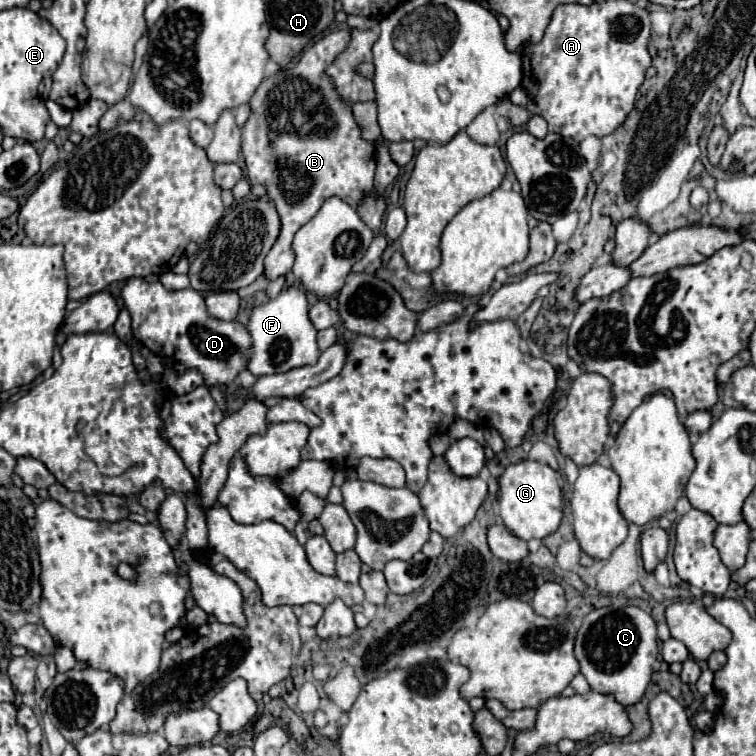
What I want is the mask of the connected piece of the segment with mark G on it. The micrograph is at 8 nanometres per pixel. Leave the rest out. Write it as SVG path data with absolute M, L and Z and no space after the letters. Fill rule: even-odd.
M521 460L517 464L509 464L499 478L499 510L505 526L523 540L545 538L553 534L563 518L557 472L547 464L535 460Z

